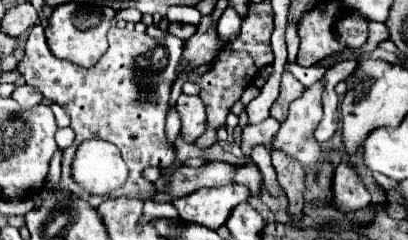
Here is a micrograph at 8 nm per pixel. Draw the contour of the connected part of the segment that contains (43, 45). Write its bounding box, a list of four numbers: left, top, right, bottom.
[19,23,183,201]

